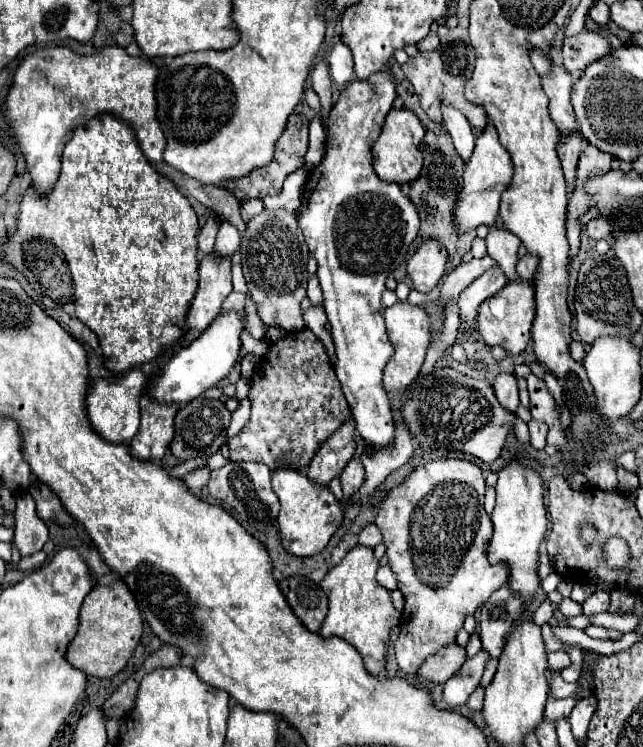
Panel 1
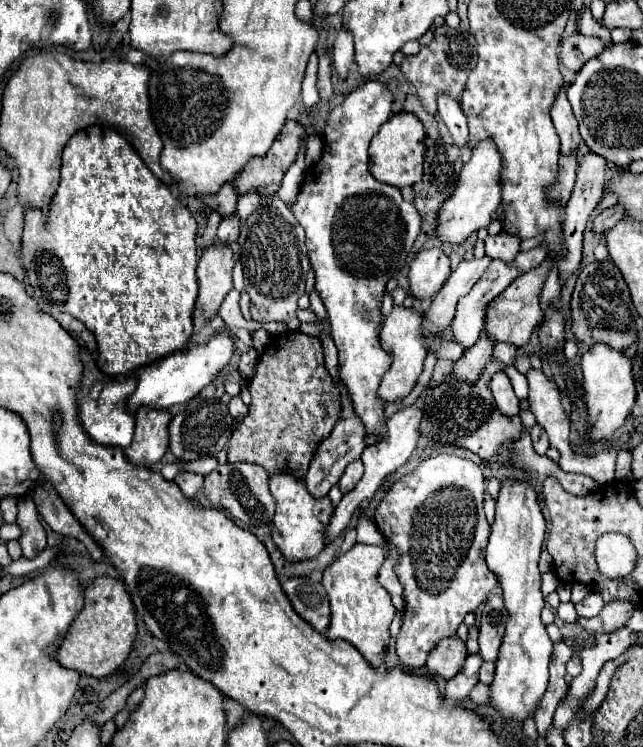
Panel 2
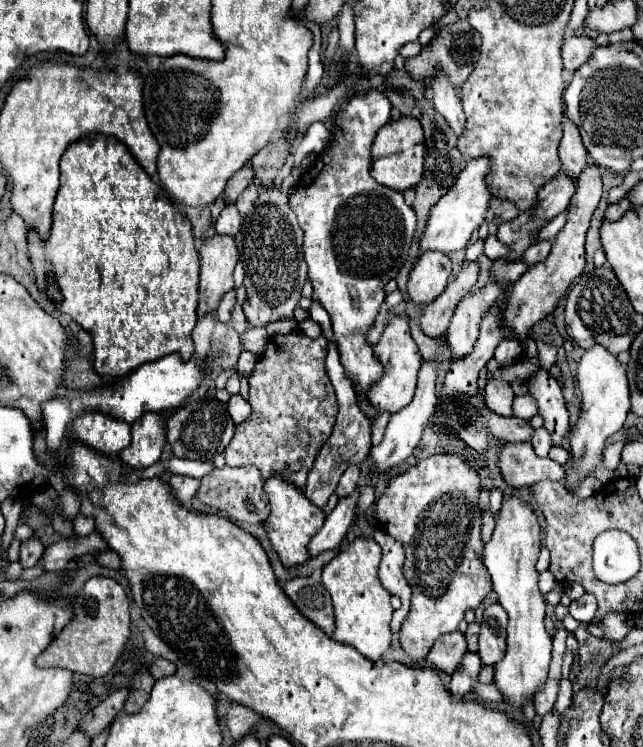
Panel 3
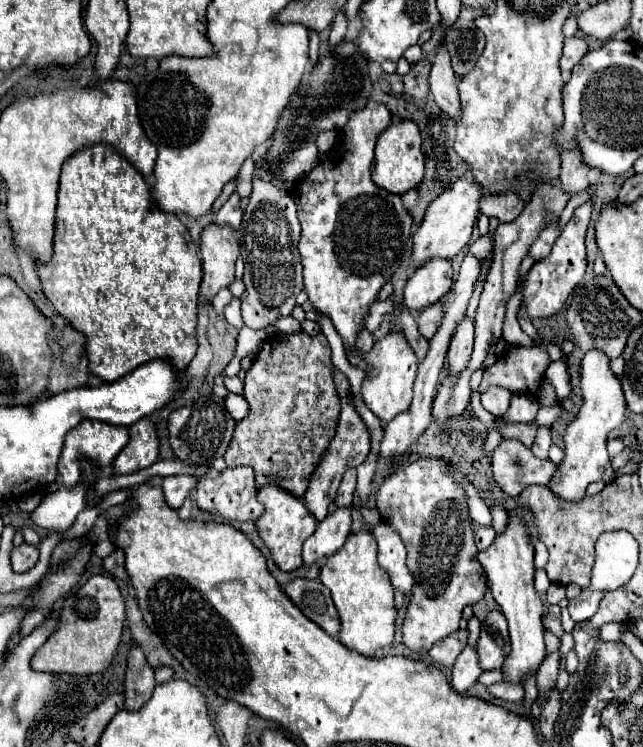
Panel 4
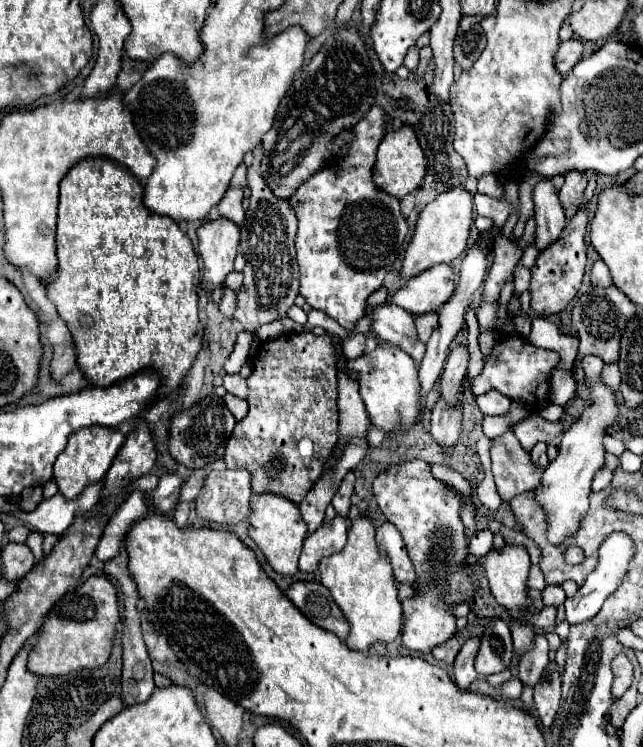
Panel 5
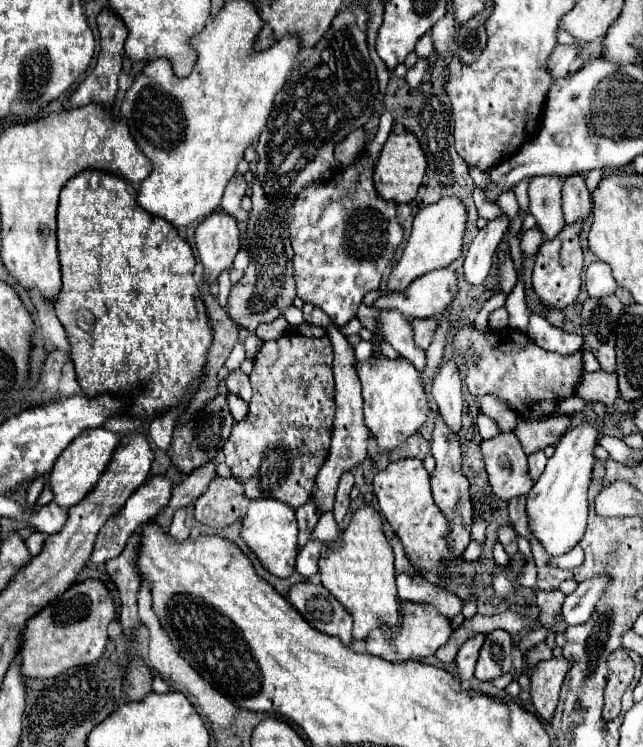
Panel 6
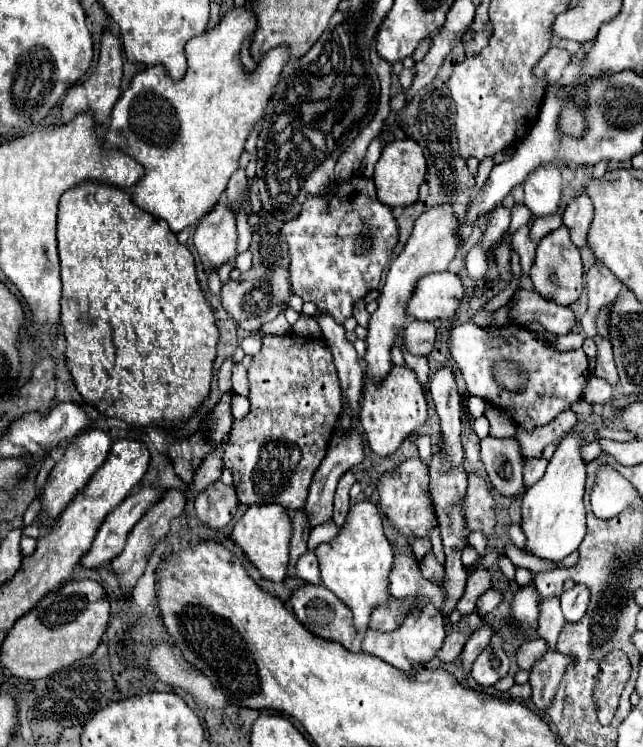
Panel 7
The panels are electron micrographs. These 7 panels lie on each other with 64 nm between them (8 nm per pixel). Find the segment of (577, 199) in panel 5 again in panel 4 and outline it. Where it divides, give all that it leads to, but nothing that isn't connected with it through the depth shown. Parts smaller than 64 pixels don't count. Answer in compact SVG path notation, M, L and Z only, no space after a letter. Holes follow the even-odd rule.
M572 146L560 154L560 160L562 160L562 172L560 172L562 190L570 196L578 194L580 190L586 190L590 186L590 182L588 182L590 168L586 164L582 164L580 150L576 146Z

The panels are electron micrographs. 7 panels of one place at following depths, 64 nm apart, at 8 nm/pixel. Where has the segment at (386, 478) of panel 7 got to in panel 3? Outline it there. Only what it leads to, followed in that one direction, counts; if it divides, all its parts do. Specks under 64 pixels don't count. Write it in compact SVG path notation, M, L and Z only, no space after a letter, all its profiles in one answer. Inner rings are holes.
M438 454L420 460L390 480L376 502L382 530L404 544L404 574L412 584L412 604L400 628L400 646L414 662L428 656L432 644L458 628L468 608L478 608L492 590L482 564L482 512L478 510L480 478L456 454Z

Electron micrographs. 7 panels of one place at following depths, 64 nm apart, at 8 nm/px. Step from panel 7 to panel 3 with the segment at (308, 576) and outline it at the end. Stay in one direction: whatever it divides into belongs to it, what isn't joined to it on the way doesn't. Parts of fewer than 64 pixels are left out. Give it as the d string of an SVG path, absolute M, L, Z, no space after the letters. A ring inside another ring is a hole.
M354 492L352 496L348 496L336 504L336 508L326 516L320 532L316 536L312 536L312 540L308 542L308 558L316 558L318 554L326 552L326 550L334 550L344 542L346 532L348 532L350 524L354 522L356 502L358 502L358 492Z

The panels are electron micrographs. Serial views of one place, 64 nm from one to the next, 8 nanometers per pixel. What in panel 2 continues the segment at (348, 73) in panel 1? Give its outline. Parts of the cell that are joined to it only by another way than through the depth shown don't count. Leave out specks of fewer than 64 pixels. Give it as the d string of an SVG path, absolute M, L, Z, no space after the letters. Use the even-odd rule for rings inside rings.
M340 28L336 40L334 40L334 68L340 78L346 78L350 72L350 64L354 62L354 44L352 44L352 32L348 28Z

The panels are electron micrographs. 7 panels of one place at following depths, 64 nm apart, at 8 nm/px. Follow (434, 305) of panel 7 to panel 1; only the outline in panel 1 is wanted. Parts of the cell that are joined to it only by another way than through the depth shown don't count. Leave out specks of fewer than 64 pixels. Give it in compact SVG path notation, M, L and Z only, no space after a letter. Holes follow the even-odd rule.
M426 240L408 262L408 276L412 288L418 292L430 292L446 272L448 252L436 240Z

